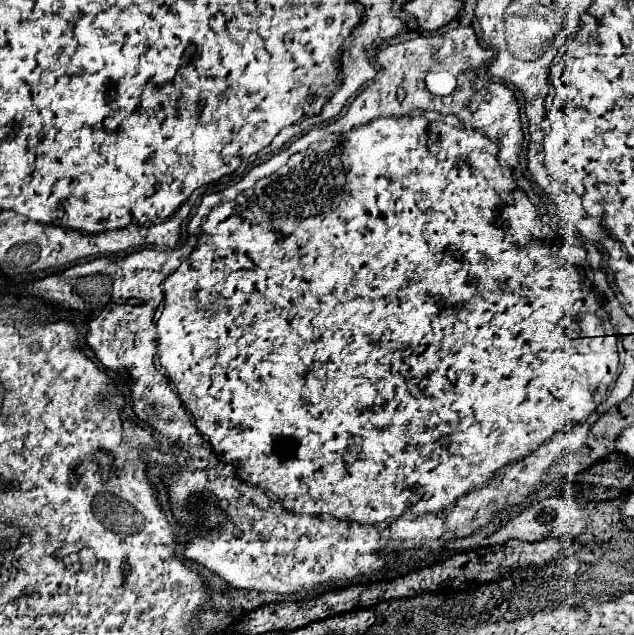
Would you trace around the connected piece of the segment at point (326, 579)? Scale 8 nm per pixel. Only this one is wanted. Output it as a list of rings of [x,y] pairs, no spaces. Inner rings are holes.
[[[458,27],[458,29],[446,31],[446,33],[436,33],[436,35],[426,35],[426,37],[422,35],[422,37],[416,37],[416,39],[412,39],[412,41],[404,41],[404,43],[387,45],[386,47],[383,46],[382,49],[380,49],[380,53],[378,53],[378,63],[382,65],[380,71],[408,71],[408,87],[398,87],[398,89],[396,89],[396,94],[400,94],[396,95],[396,99],[398,99],[402,105],[404,105],[404,103],[408,105],[408,115],[406,115],[406,113],[402,113],[400,117],[386,117],[386,115],[384,115],[384,117],[376,117],[376,119],[372,119],[372,121],[368,121],[368,123],[364,123],[364,125],[358,125],[357,96],[351,103],[351,106],[349,106],[348,112],[344,115],[345,117],[348,117],[348,121],[356,121],[356,125],[350,127],[348,133],[334,133],[334,135],[328,135],[324,141],[320,141],[320,143],[308,147],[308,149],[302,151],[302,153],[292,155],[290,161],[288,161],[284,167],[280,167],[276,173],[272,173],[270,177],[260,179],[260,177],[266,173],[266,167],[264,167],[264,165],[270,163],[270,161],[276,157],[276,155],[274,155],[259,166],[254,167],[238,183],[229,186],[222,191],[204,196],[201,205],[198,207],[197,213],[190,219],[187,226],[187,232],[190,236],[197,236],[199,232],[200,235],[198,235],[198,245],[196,245],[196,249],[190,253],[190,257],[188,257],[186,261],[182,261],[184,255],[172,255],[172,251],[142,249],[142,251],[136,251],[136,253],[126,255],[126,257],[122,257],[122,259],[116,259],[116,261],[112,263],[114,273],[110,273],[110,259],[104,259],[104,257],[102,257],[102,259],[92,259],[92,261],[88,261],[88,263],[80,263],[80,265],[74,265],[74,267],[68,267],[68,269],[62,271],[62,273],[50,275],[42,279],[45,281],[44,284],[42,284],[42,280],[36,280],[31,283],[22,284],[19,290],[17,286],[16,291],[18,294],[21,293],[22,295],[40,297],[44,299],[49,306],[59,306],[59,308],[67,310],[67,312],[80,311],[84,319],[92,321],[92,323],[90,323],[90,331],[88,331],[88,337],[92,339],[92,343],[88,343],[88,345],[94,349],[96,357],[100,359],[100,363],[102,363],[104,367],[108,367],[108,369],[112,369],[112,371],[116,371],[116,373],[124,373],[124,375],[130,377],[130,389],[132,389],[132,399],[134,399],[134,411],[136,411],[136,415],[138,415],[142,421],[146,421],[148,425],[152,425],[152,427],[158,429],[162,435],[166,435],[168,439],[172,439],[174,443],[178,443],[180,447],[184,447],[184,449],[190,453],[190,457],[186,459],[188,467],[186,467],[182,473],[178,473],[178,475],[174,475],[172,479],[168,479],[170,501],[172,501],[172,509],[174,509],[176,519],[178,519],[178,521],[184,521],[186,525],[192,525],[194,519],[196,519],[196,515],[190,515],[188,509],[186,509],[186,501],[188,501],[190,493],[212,493],[212,495],[216,495],[216,497],[208,497],[208,499],[210,499],[210,501],[218,501],[218,505],[220,505],[220,507],[224,509],[224,513],[226,513],[226,521],[218,527],[218,531],[214,529],[214,531],[206,531],[206,533],[194,535],[194,537],[190,539],[190,543],[188,543],[184,555],[186,555],[188,559],[198,561],[200,565],[208,567],[210,571],[214,571],[216,575],[220,575],[222,579],[226,579],[226,581],[228,581],[232,587],[236,587],[236,589],[262,591],[262,593],[276,593],[276,595],[284,595],[284,597],[292,597],[292,595],[298,595],[298,593],[306,593],[306,595],[318,597],[318,595],[322,595],[322,591],[332,589],[336,583],[346,583],[346,581],[354,581],[354,579],[358,579],[360,583],[378,581],[378,579],[396,579],[396,577],[404,577],[404,575],[408,575],[410,571],[416,571],[416,569],[420,569],[420,567],[430,567],[430,565],[434,565],[434,563],[438,563],[438,561],[442,561],[442,559],[448,559],[448,557],[452,555],[452,543],[454,543],[456,539],[466,539],[466,537],[474,535],[480,527],[484,527],[484,525],[488,525],[490,521],[494,521],[496,515],[506,513],[506,511],[512,511],[514,507],[518,507],[530,493],[534,495],[534,493],[538,491],[538,487],[542,485],[544,475],[546,475],[546,471],[548,471],[550,465],[554,465],[558,459],[562,459],[564,453],[566,453],[568,449],[582,447],[582,443],[584,443],[584,439],[586,439],[588,433],[580,431],[580,437],[578,437],[578,435],[572,435],[572,433],[558,433],[558,431],[562,431],[562,429],[566,427],[566,423],[568,423],[568,425],[574,425],[574,423],[580,423],[582,419],[586,421],[586,419],[590,417],[590,413],[596,411],[596,407],[600,405],[600,401],[602,401],[602,397],[608,393],[608,389],[612,389],[612,385],[614,385],[612,379],[610,379],[610,381],[608,381],[608,379],[606,379],[606,381],[600,381],[600,379],[596,381],[594,377],[592,377],[592,379],[590,379],[590,377],[586,379],[586,375],[574,375],[574,373],[578,373],[578,371],[570,371],[570,365],[564,365],[564,367],[562,367],[562,363],[552,363],[552,361],[550,361],[550,351],[554,351],[554,341],[560,341],[562,337],[568,337],[568,339],[604,337],[604,335],[618,335],[618,331],[616,331],[616,327],[612,325],[612,321],[610,321],[610,317],[608,317],[608,313],[606,313],[606,309],[604,309],[604,297],[602,297],[602,293],[600,293],[598,289],[596,289],[596,301],[594,301],[594,287],[596,287],[596,285],[594,285],[594,271],[592,271],[590,263],[586,261],[586,249],[584,249],[582,245],[574,245],[574,243],[562,241],[550,227],[546,227],[546,225],[542,223],[540,213],[538,213],[538,207],[536,207],[534,203],[530,203],[528,195],[526,195],[522,189],[520,189],[520,193],[516,193],[516,189],[518,189],[518,180],[516,176],[517,173],[520,173],[518,153],[520,153],[520,143],[522,143],[524,137],[522,137],[520,105],[518,105],[514,93],[512,93],[506,85],[502,85],[502,83],[495,83],[492,81],[483,82],[481,79],[476,78],[472,86],[473,91],[471,91],[470,95],[464,94],[464,98],[463,94],[461,94],[463,90],[460,90],[457,87],[453,93],[452,103],[450,105],[444,105],[442,97],[434,97],[428,90],[425,90],[424,78],[428,71],[442,71],[442,69],[450,69],[452,73],[478,71],[478,69],[482,67],[482,63],[486,63],[488,59],[492,59],[492,51],[482,49],[482,47],[478,45],[478,39],[476,39],[476,33],[474,33],[472,27]],[[456,113],[466,113],[465,127]],[[162,299],[164,299],[164,309],[162,309],[162,315],[160,315],[158,323],[154,323],[154,313],[156,313],[156,307],[160,305]],[[156,351],[158,351],[158,355],[160,355],[160,365],[166,369],[166,373],[168,373],[170,381],[174,383],[174,387],[176,387],[176,391],[178,391],[180,397],[172,391],[168,377],[166,377],[160,369],[156,369]],[[186,409],[194,415],[196,425],[194,425],[194,421],[192,421],[192,417],[188,415]],[[198,431],[204,435],[204,439],[208,439],[208,443],[214,447],[214,451],[210,449],[208,443],[204,443],[204,439],[202,439],[202,435],[200,435]],[[214,453],[222,455],[226,461],[236,461],[236,465],[238,465],[238,467],[234,469],[236,475],[238,475],[242,481],[248,481],[248,483],[256,485],[256,497],[246,497],[246,495],[242,495],[242,493],[244,493],[244,487],[242,487],[244,483],[242,483],[240,479],[234,479],[232,469],[224,467],[222,461],[220,461]],[[264,489],[270,491],[270,493],[274,493],[282,503],[280,503],[278,499],[272,499]]]

